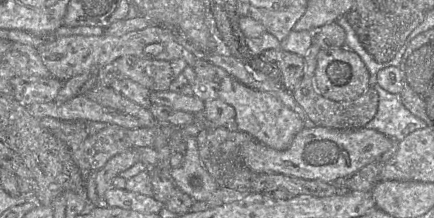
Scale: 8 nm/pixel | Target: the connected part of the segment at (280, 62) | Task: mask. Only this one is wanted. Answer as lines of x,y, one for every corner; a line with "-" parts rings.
281,48
266,50
260,56
264,61
275,65
280,70
283,87
293,92
304,74
304,58

